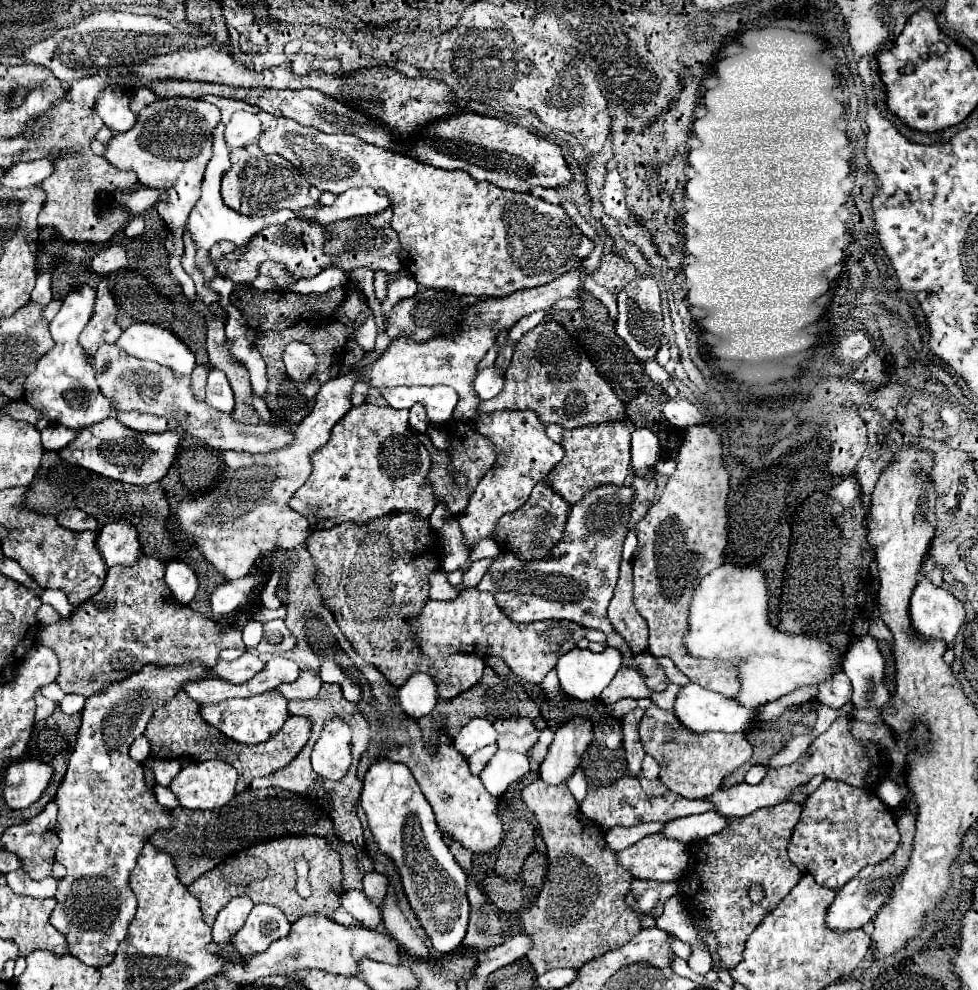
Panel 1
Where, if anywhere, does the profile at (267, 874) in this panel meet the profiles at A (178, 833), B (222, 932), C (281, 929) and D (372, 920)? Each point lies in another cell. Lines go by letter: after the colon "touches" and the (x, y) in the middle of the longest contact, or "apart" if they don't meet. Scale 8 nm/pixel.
A: touches (279, 838)
B: touches (230, 900)
C: touches (278, 908)
D: touches (341, 898)

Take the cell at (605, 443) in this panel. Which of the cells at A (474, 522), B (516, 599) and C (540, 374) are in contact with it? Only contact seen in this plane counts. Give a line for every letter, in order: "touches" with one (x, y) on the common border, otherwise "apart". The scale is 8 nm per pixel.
A: touches (559, 460)
B: touches (597, 486)
C: touches (596, 423)

